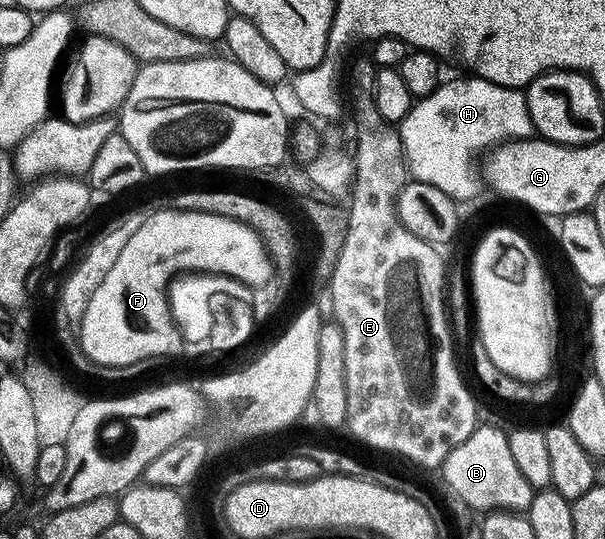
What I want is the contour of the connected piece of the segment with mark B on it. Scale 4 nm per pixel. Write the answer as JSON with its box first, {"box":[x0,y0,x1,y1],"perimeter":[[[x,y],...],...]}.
{"box":[441,424,533,511],"perimeter":[[[480,424],[443,460],[441,474],[450,492],[464,499],[471,511],[525,511],[531,506],[533,490],[521,475],[509,451],[507,433],[495,425]]]}

